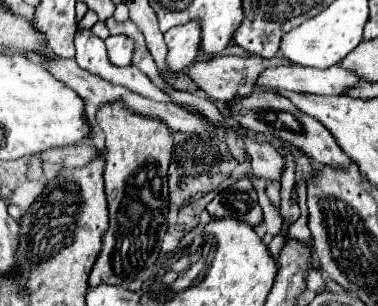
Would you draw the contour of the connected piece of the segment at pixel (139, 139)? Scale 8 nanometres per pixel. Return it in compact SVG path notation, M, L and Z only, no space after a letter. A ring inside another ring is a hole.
M110 102L98 108L96 112L96 122L106 134L106 168L104 168L104 182L106 182L106 198L108 198L108 208L110 208L110 228L104 236L102 242L102 252L90 272L90 288L100 286L102 282L106 284L122 284L128 286L132 280L142 278L150 266L156 262L158 256L138 256L138 254L158 254L162 236L166 234L166 214L168 214L168 164L172 156L172 132L168 126L150 116L136 114L120 102Z

